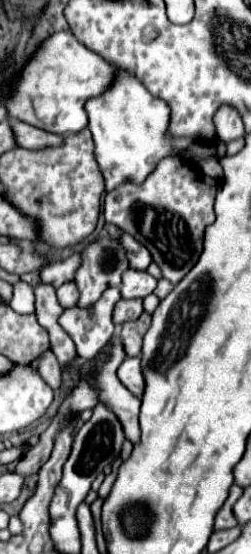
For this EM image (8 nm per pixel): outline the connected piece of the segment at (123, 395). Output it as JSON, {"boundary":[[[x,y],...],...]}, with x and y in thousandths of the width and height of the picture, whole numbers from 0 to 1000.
{"boundary":[[[470,603],[446,606],[446,621],[454,625],[438,635],[438,650],[390,661],[382,697],[398,700],[398,726],[430,729],[430,736],[478,755],[502,791],[518,798],[542,798],[542,791],[558,791],[558,783],[550,783],[558,722],[462,679],[462,668],[494,650],[494,625],[486,625]]]}

